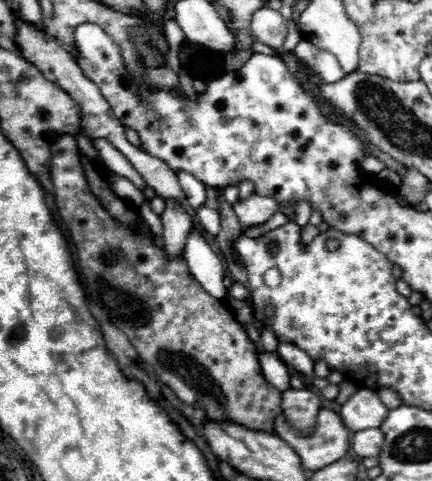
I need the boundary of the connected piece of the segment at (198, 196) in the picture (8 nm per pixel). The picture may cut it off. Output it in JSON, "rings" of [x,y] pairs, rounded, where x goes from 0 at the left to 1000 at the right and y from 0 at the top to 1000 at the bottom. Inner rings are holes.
{"rings":[[[414,358],[410,362],[414,366],[414,383],[419,383],[419,391],[424,391],[424,399],[428,399],[428,412],[433,412],[433,424],[442,428],[442,432],[461,432],[461,428],[470,428],[475,424],[475,383],[470,378],[461,378],[447,362],[438,362],[438,358]]]}

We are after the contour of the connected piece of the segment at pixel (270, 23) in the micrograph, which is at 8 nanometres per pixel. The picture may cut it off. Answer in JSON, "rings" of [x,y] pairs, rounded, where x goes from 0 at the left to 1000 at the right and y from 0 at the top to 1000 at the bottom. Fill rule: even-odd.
{"rings":[[[604,17],[590,25],[581,46],[586,71],[618,96],[650,100],[660,87],[660,42],[641,21]]]}

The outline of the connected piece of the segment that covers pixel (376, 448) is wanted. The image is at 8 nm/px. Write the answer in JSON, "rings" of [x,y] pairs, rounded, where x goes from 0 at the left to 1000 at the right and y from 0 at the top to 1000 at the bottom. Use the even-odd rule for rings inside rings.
{"rings":[[[854,890],[854,894],[836,894],[817,906],[817,936],[845,952],[845,948],[877,948],[882,931],[887,931],[891,906],[877,890]]]}

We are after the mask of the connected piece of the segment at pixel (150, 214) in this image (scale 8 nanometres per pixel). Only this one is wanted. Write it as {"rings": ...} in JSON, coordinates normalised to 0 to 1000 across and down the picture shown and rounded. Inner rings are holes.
{"rings":[[[331,420],[331,428],[322,432],[322,441],[326,441],[326,449],[331,449],[331,457],[345,466],[345,474],[350,474],[350,482],[359,486],[359,491],[373,491],[373,482],[377,482],[377,470],[373,470],[373,453],[345,432],[345,420]]]}

